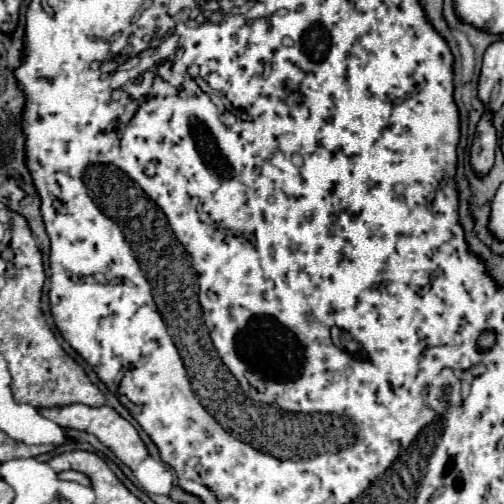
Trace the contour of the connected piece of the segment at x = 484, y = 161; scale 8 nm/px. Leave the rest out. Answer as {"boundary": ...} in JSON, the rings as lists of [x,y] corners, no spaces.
{"boundary":[[[483,116],[477,124],[475,138],[471,144],[471,168],[477,176],[485,176],[495,160],[497,150],[497,134],[491,124],[491,116]]]}

